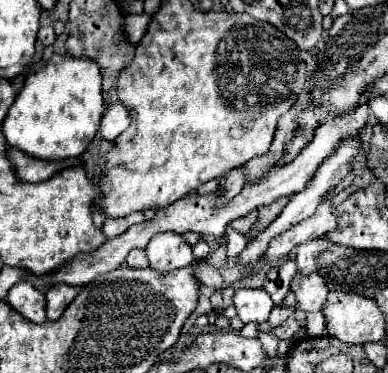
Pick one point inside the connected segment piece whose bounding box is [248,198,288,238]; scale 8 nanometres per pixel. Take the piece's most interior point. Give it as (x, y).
(265, 215)

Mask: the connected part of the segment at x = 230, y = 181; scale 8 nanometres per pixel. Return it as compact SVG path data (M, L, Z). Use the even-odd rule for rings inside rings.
M244 166L240 168L234 168L232 172L228 172L228 176L224 178L224 186L226 186L226 192L224 196L220 196L222 202L228 202L232 196L236 196L240 192L240 188L246 184L244 180Z

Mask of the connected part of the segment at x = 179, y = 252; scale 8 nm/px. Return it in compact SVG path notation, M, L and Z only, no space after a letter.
M160 232L160 236L152 236L146 246L146 256L150 268L156 272L170 272L194 262L192 246L184 242L182 236L176 236L176 232Z

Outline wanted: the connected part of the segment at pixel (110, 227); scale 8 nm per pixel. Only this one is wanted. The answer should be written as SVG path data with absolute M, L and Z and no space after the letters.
M132 212L132 214L128 214L128 216L124 216L124 218L108 218L108 220L104 222L104 226L102 226L102 232L104 232L108 238L114 238L114 236L126 232L130 226L140 224L140 222L144 222L144 214L142 214L142 212Z

